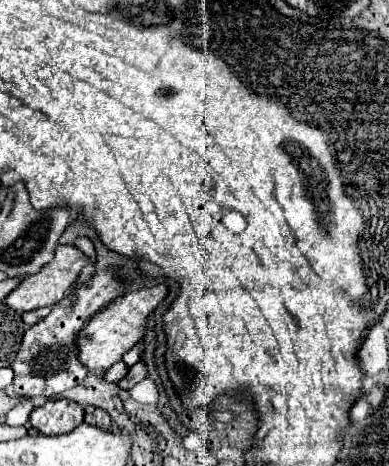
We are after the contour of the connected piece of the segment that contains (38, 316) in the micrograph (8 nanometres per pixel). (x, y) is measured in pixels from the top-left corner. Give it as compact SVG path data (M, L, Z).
M38 308L38 310L32 310L32 312L24 312L22 314L22 320L24 320L24 324L26 326L34 326L34 324L38 324L40 320L44 320L48 314L52 312L52 308Z

